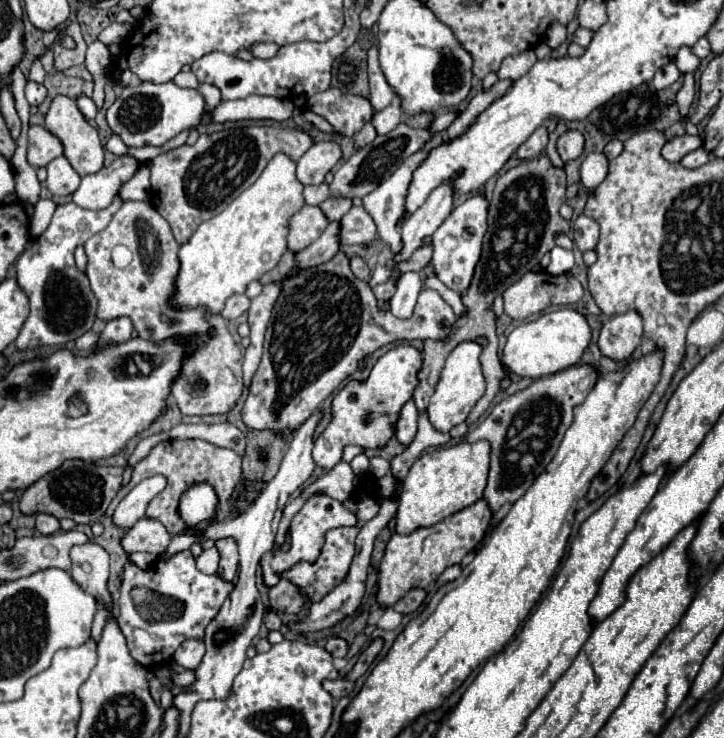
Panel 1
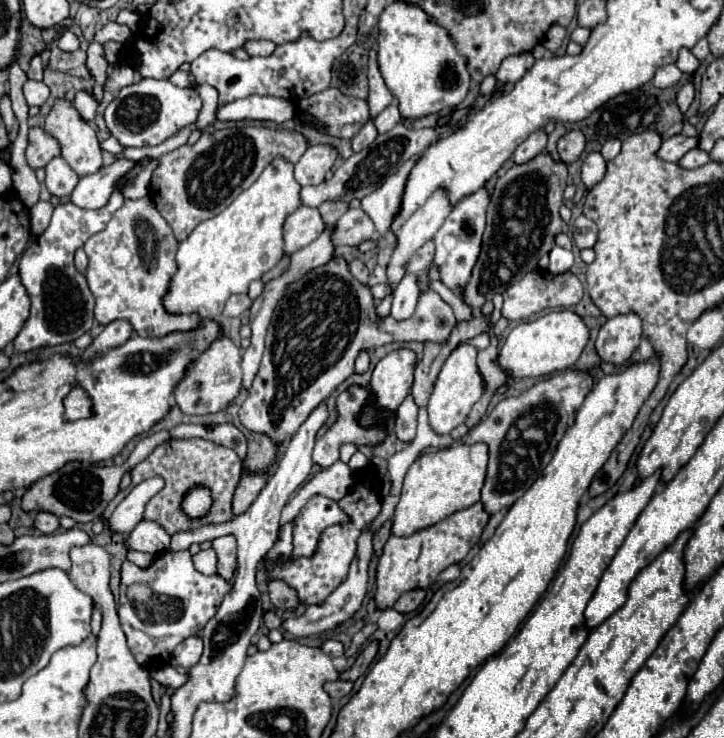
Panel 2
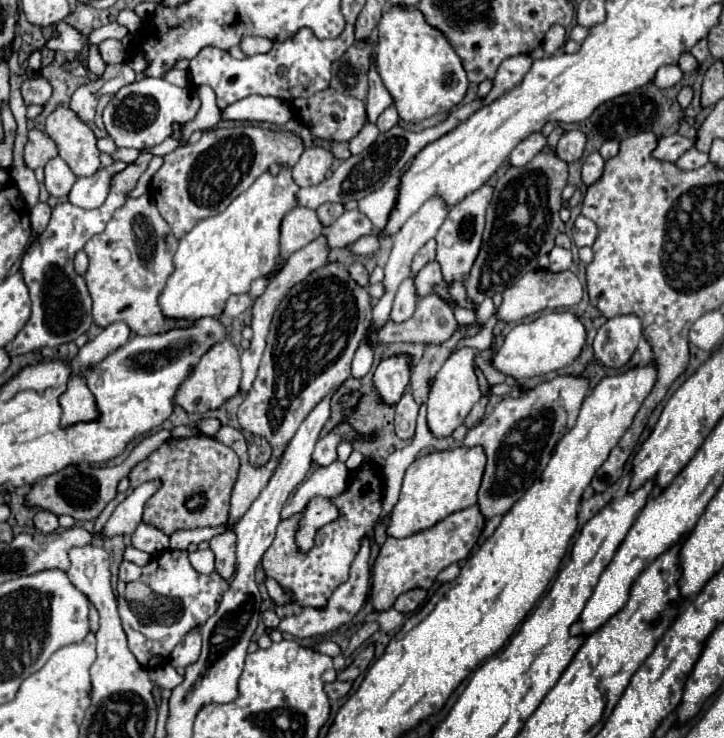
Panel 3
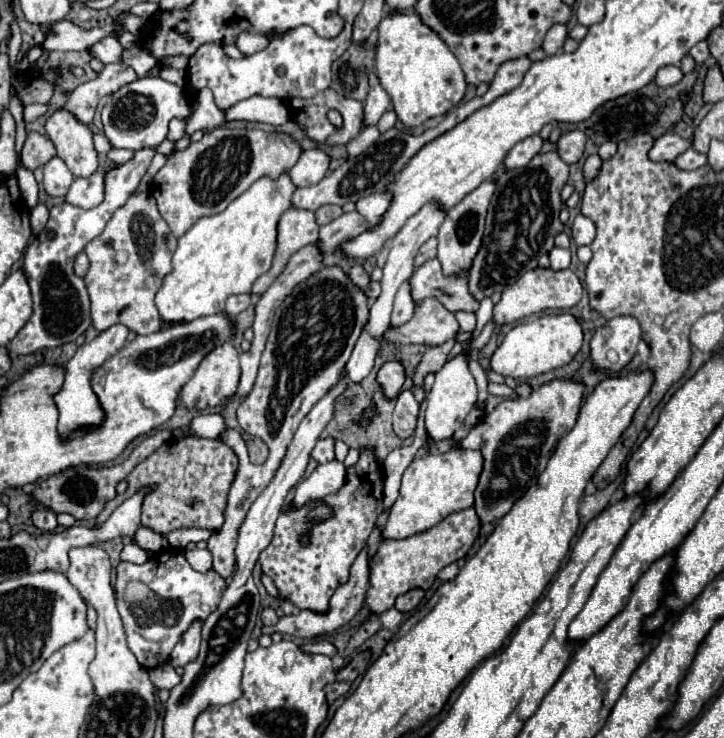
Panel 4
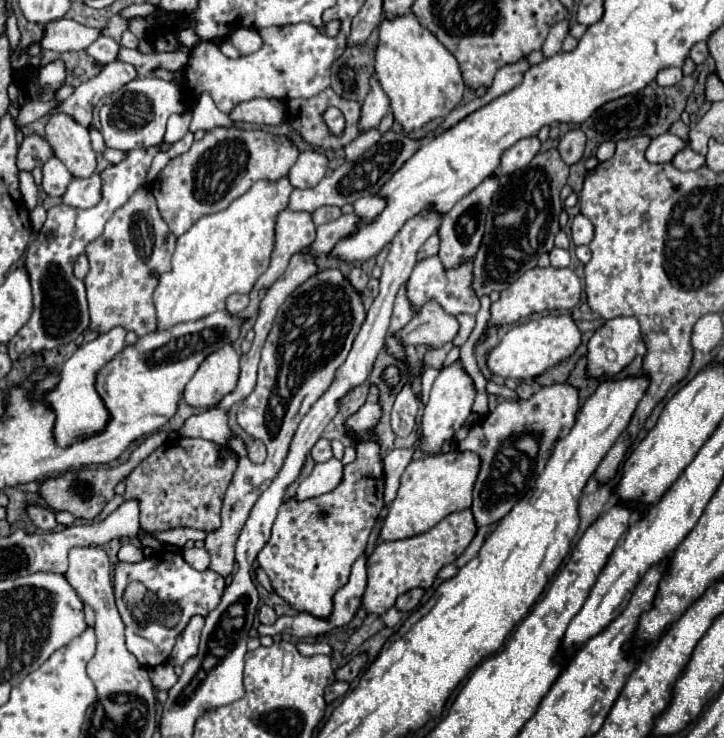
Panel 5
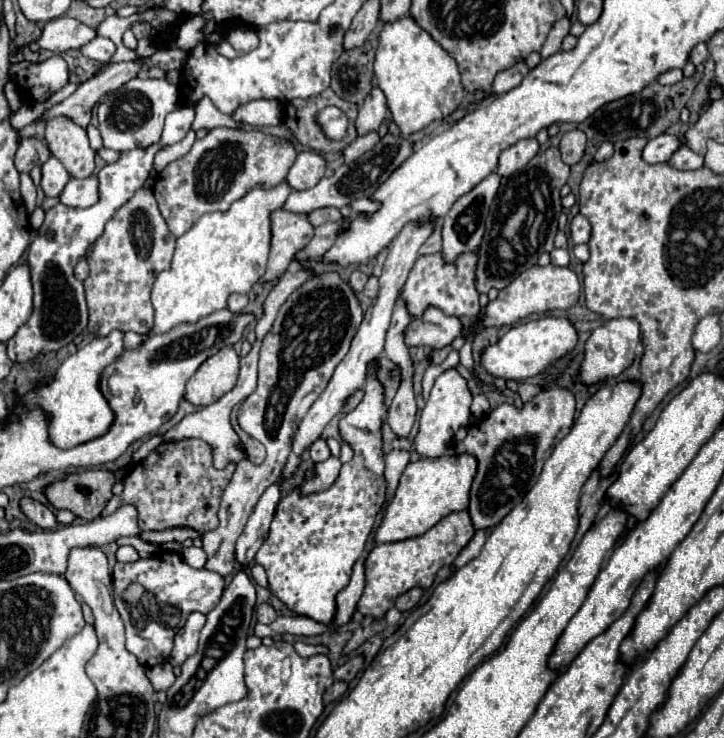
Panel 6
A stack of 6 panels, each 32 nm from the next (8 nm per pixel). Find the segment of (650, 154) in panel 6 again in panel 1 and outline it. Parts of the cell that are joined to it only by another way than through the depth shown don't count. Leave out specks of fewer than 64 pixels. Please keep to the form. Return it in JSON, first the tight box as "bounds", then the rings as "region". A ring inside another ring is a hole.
{"bounds":[662,136,702,162],"region":[[[682,136],[676,140],[668,140],[666,146],[662,148],[662,156],[670,162],[680,162],[688,152],[702,148],[702,138],[700,136]]]}

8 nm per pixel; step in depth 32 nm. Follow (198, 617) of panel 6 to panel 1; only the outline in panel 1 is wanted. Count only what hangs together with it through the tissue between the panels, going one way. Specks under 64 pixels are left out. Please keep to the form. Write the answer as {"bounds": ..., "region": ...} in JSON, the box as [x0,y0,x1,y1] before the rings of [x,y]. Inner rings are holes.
{"bounds":[174,638,204,670],"region":[[[194,638],[186,640],[174,654],[174,662],[186,670],[196,670],[202,658],[204,658],[204,642]]]}

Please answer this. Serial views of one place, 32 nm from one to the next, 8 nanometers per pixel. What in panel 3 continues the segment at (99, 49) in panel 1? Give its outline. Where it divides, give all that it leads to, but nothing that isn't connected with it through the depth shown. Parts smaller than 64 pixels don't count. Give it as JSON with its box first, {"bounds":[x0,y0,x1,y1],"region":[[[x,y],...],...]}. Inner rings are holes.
{"bounds":[88,46,106,76],"region":[[[90,46],[88,48],[88,70],[94,74],[94,76],[102,76],[104,74],[104,68],[106,68],[106,64],[104,64],[104,60],[100,60],[100,50],[98,50],[98,46]]]}

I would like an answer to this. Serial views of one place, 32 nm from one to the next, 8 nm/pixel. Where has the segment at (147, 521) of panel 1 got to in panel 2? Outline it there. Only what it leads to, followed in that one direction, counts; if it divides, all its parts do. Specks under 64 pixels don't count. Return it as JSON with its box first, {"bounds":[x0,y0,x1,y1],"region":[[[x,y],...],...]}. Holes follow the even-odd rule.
{"bounds":[124,520,170,556],"region":[[[140,520],[136,524],[136,528],[128,534],[124,544],[128,550],[140,550],[140,552],[148,552],[148,554],[156,556],[156,554],[168,550],[170,534],[164,532],[164,528],[160,528],[160,524],[156,524],[156,522]]]}

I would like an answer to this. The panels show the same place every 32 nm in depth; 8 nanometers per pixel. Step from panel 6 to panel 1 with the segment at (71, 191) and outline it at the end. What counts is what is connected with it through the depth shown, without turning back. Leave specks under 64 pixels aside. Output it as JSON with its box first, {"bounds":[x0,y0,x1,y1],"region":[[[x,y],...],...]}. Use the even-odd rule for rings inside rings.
{"bounds":[72,156,140,210],"region":[[[118,156],[110,166],[104,166],[100,172],[84,176],[80,188],[72,194],[72,200],[86,210],[104,210],[118,196],[124,182],[136,176],[140,160],[134,156]]]}

